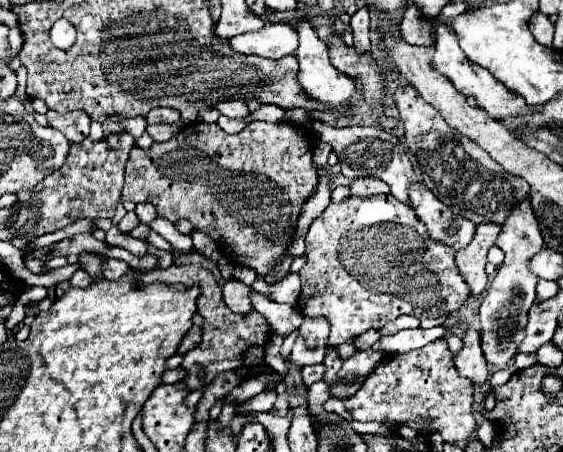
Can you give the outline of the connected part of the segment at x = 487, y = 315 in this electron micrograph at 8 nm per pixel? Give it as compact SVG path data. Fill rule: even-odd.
M521 202L505 220L501 226L501 234L497 236L495 246L499 246L505 252L505 260L499 266L499 272L495 274L483 302L479 308L479 320L481 320L481 346L485 360L497 368L505 368L511 358L517 354L517 346L525 336L525 314L529 306L535 300L535 284L537 276L529 272L527 260L537 254L543 248L543 236L539 230L539 224L535 220L535 214L529 206L529 202Z

